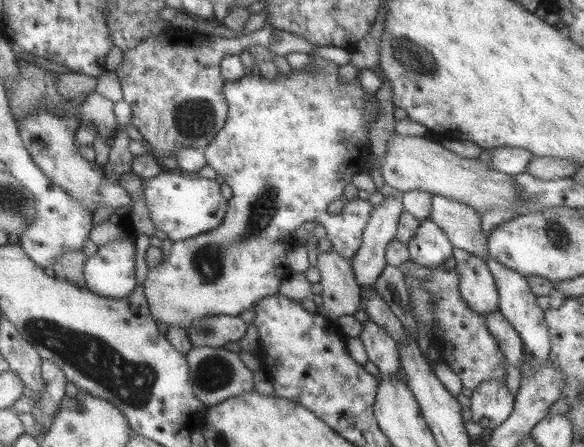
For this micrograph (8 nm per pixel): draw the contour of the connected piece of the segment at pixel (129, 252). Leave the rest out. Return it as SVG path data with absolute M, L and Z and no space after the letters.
M135 239L109 241L85 261L85 285L93 294L123 299L136 286Z

